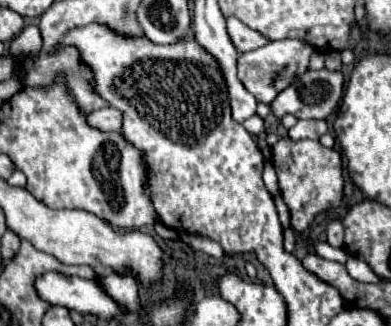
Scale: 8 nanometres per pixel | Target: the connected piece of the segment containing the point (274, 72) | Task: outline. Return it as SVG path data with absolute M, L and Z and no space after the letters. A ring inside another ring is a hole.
M281 39L281 41L271 41L255 51L243 53L237 61L239 69L239 79L245 85L249 93L257 97L261 103L271 103L277 93L281 93L285 87L289 87L299 75L303 75L309 69L309 57L315 49L299 39Z

